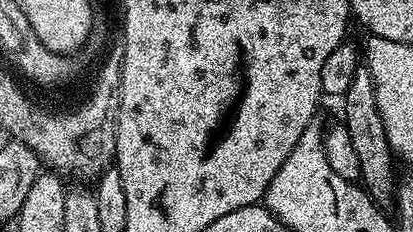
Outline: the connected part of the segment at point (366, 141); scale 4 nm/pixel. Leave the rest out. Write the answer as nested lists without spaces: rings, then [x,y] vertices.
[[[365,63],[359,64],[352,83],[340,98],[342,104],[341,124],[345,125],[348,136],[352,139],[352,147],[360,158],[360,181],[370,198],[380,207],[393,202],[396,197],[396,176],[394,165],[390,162],[392,150],[388,143],[388,135],[384,131],[384,121],[380,119],[380,111],[376,107],[376,89],[372,83],[370,68]]]

